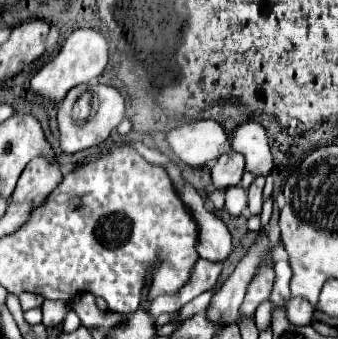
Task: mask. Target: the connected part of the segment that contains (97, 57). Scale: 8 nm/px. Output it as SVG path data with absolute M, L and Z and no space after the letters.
M77 29L75 33L71 33L65 41L65 45L61 47L61 51L57 53L57 57L53 57L49 63L45 63L37 75L31 79L31 91L39 97L51 99L53 103L61 103L63 97L69 93L69 89L81 85L81 83L89 83L93 79L97 79L103 69L107 67L109 61L109 43L107 39L93 31L93 29Z

